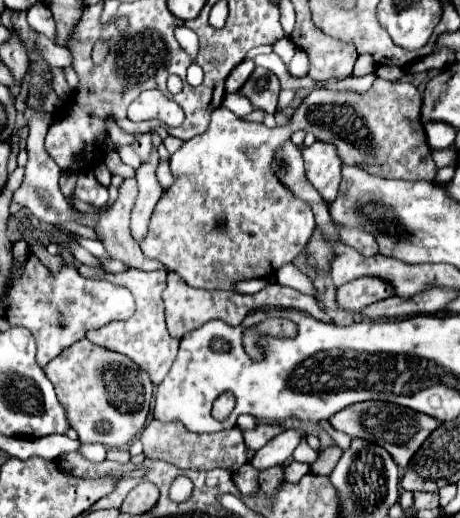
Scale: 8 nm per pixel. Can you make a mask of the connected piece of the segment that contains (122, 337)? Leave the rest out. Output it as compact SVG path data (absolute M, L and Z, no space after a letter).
M82 265L78 271L80 271L80 275L88 277L88 279L104 279L104 281L110 281L110 283L116 283L116 285L130 287L130 291L134 293L134 299L136 299L136 313L126 321L108 323L100 329L90 329L86 333L86 337L96 345L124 353L138 367L148 371L154 385L160 385L164 375L170 371L170 367L176 359L176 353L178 353L178 345L180 345L180 339L176 339L168 333L166 321L164 321L162 291L166 287L166 273L164 271L150 271L150 273L148 271L122 271L118 275L112 275L112 273L98 271L98 269L86 267L86 265Z

